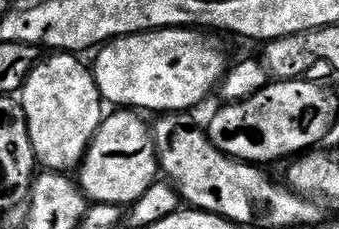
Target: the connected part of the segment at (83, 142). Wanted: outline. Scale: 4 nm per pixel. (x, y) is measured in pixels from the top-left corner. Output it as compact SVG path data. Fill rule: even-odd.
M54 52L43 57L23 84L20 91L22 111L28 124L28 136L32 140L35 159L42 162L47 171L70 172L81 167L82 160L86 156L86 149L90 147L90 141L96 136L104 117L104 99L98 90L91 67L81 61L81 57L65 52Z

